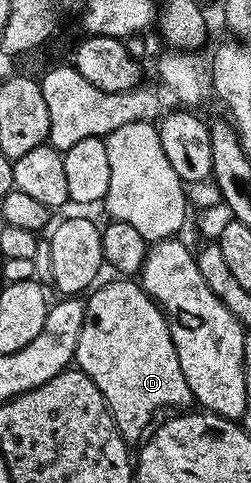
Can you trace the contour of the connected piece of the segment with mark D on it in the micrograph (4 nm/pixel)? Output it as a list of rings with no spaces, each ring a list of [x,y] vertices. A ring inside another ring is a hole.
[[[113,279],[117,280],[103,285],[102,288],[94,287],[88,293],[83,330],[79,330],[75,364],[80,371],[87,374],[87,378],[91,378],[91,382],[95,382],[95,386],[99,386],[122,438],[127,442],[134,442],[137,439],[140,441],[150,431],[154,423],[153,415],[160,408],[177,407],[173,409],[185,410],[194,403],[194,398],[187,386],[187,378],[183,378],[183,366],[179,366],[175,342],[171,342],[171,330],[161,305],[145,293],[145,289],[136,279]]]

